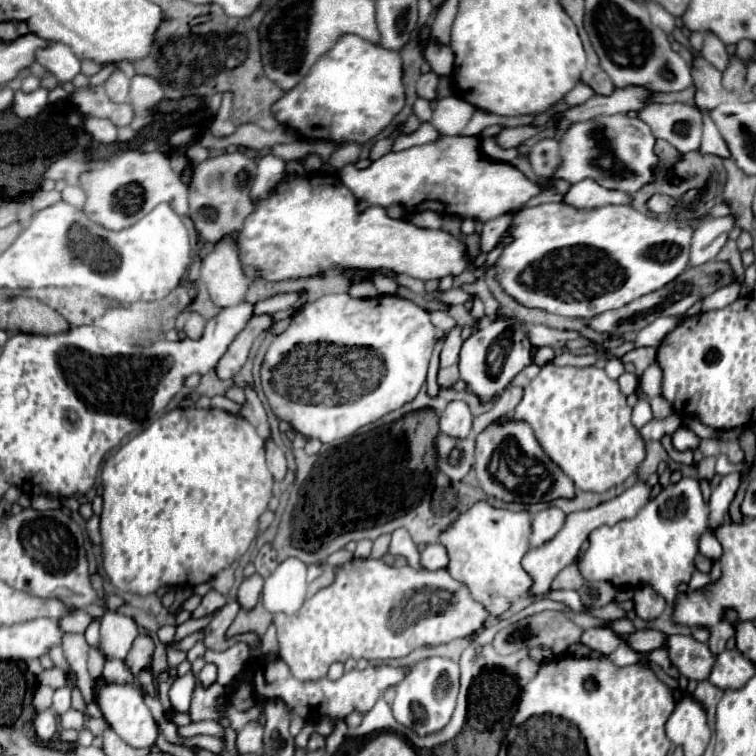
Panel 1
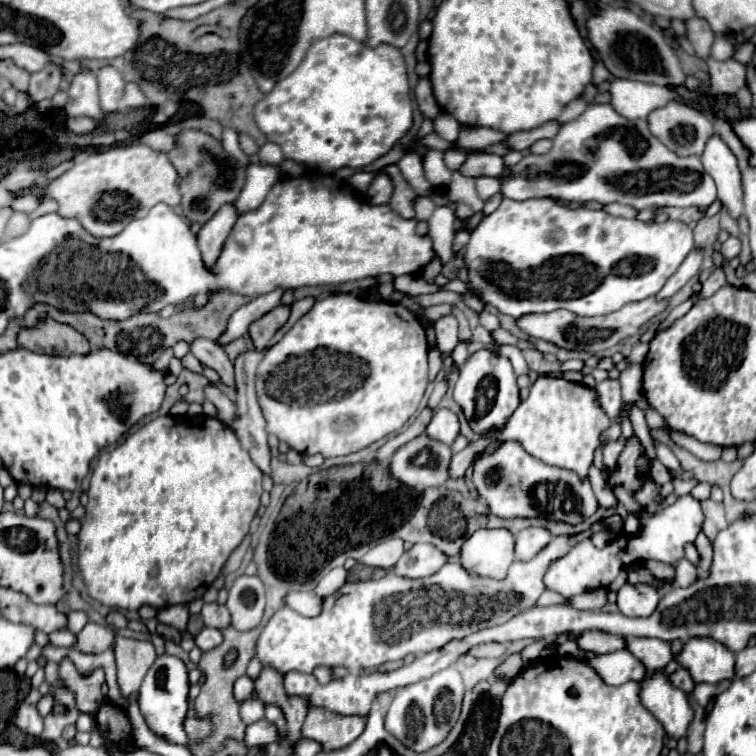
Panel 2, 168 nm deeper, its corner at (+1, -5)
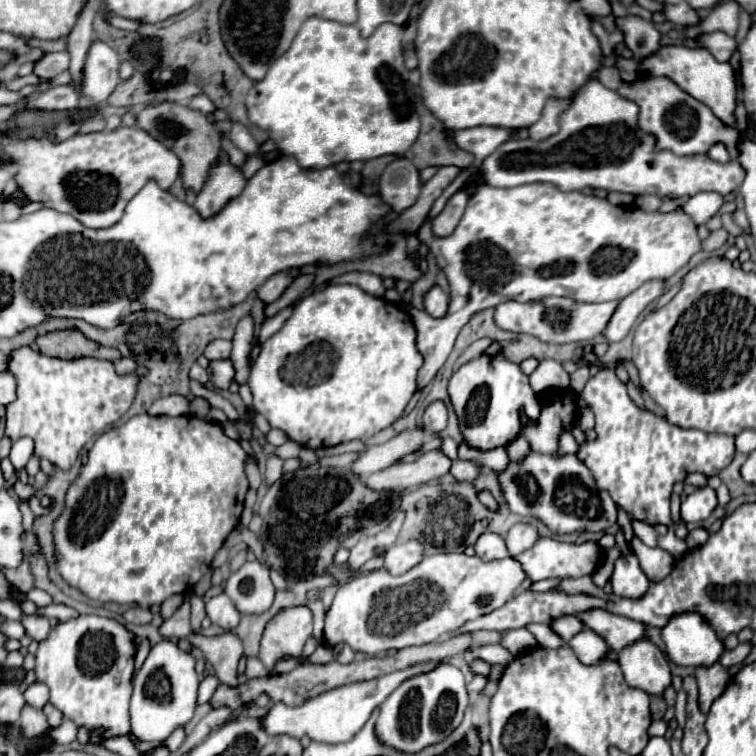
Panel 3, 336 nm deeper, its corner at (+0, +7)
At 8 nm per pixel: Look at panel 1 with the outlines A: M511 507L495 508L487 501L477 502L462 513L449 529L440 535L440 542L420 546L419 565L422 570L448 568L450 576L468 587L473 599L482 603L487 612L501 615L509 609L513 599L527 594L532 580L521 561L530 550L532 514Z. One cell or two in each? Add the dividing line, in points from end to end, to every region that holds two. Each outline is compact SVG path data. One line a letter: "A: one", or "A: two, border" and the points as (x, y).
A: two, border (440, 541), (448, 556), (448, 567)

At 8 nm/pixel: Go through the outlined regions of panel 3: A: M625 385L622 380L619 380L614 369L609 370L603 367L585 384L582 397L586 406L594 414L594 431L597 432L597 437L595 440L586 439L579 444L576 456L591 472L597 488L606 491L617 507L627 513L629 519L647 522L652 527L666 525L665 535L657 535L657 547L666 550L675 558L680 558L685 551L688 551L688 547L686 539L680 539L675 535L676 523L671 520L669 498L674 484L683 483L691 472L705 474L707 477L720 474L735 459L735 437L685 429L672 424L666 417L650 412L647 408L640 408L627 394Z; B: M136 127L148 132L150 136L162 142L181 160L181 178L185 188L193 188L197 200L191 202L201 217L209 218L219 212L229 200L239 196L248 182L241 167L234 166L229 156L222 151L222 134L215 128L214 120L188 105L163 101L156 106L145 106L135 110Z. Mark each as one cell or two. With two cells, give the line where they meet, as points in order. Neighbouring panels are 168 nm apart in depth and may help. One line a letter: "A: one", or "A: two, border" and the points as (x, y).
A: one
B: two, border (221, 150), (217, 162), (209, 170), (201, 189), (194, 194)

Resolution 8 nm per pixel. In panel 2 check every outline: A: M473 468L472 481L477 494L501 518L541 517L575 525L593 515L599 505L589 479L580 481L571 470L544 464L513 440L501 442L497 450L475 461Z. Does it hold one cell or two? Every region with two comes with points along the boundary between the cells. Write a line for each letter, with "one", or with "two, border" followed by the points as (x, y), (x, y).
A: one

